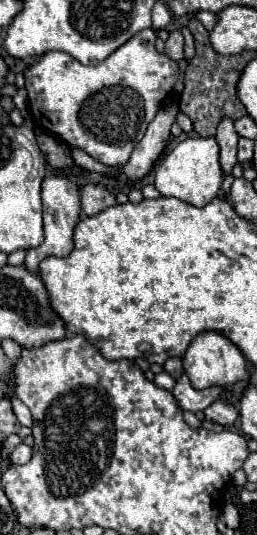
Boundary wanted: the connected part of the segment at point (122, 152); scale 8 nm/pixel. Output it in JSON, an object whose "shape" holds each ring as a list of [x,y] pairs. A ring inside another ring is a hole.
{"shape":[[[143,29],[103,63],[89,67],[61,51],[45,53],[25,71],[33,121],[103,165],[125,165],[179,77],[179,65],[165,53],[157,53],[155,39],[153,29]]]}

